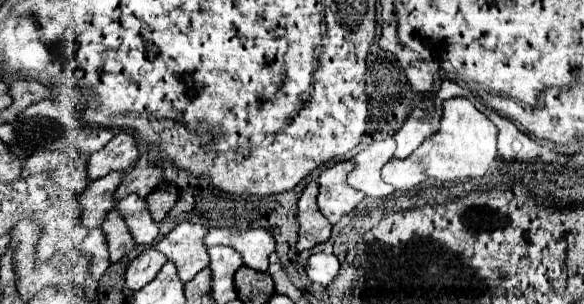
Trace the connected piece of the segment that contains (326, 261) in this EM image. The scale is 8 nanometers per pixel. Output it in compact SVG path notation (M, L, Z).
M318 252L318 254L312 254L308 264L306 264L306 274L312 282L318 282L322 286L328 286L336 274L340 270L340 262L334 254L324 254L324 252Z

